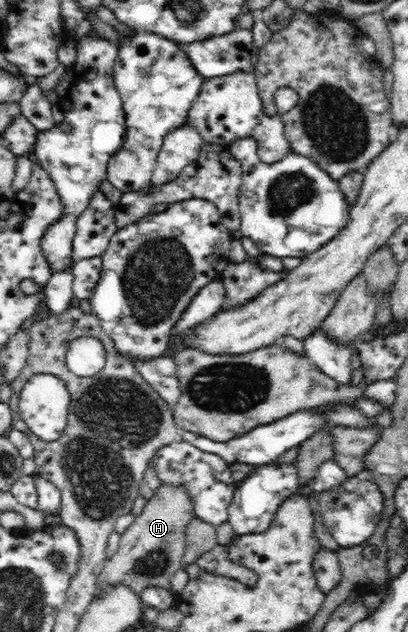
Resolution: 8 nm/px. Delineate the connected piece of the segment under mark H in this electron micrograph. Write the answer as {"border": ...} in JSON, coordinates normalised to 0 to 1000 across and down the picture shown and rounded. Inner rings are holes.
{"border":[[[397,767],[382,782],[360,791],[348,813],[333,818],[328,828],[297,845],[284,873],[255,891],[245,905],[235,940],[245,940],[252,927],[287,927],[289,922],[319,927],[333,940],[346,941],[358,930],[395,929],[417,932],[419,915],[441,902],[451,877],[451,842],[475,821],[475,788],[458,785],[456,769]]]}

